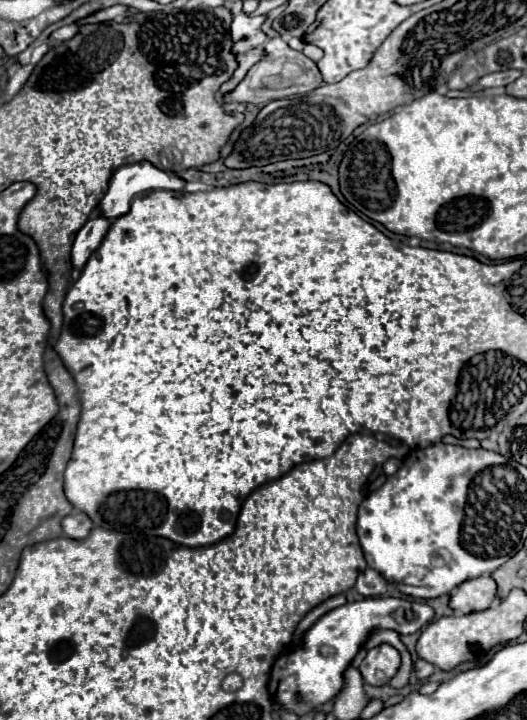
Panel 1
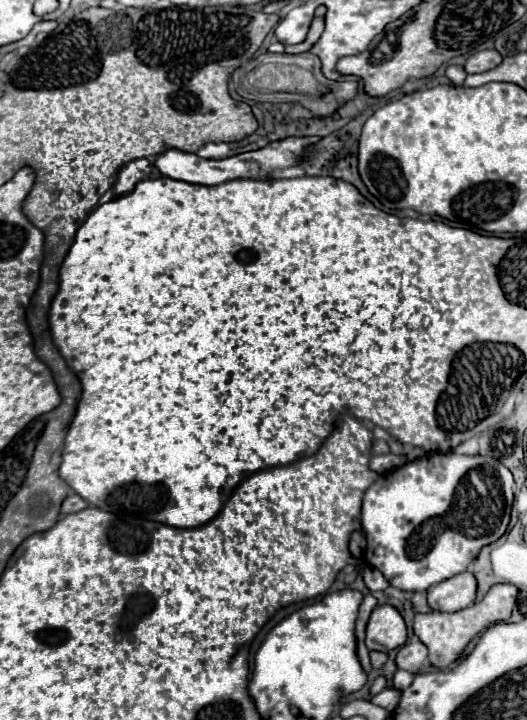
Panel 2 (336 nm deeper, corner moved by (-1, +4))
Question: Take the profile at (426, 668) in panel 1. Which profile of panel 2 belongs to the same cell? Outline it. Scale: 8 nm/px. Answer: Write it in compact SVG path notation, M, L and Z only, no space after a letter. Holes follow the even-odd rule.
M410 642L410 644L404 644L400 650L398 650L398 656L396 656L396 666L400 670L406 670L406 672L412 672L416 674L424 660L428 656L428 650L422 642Z

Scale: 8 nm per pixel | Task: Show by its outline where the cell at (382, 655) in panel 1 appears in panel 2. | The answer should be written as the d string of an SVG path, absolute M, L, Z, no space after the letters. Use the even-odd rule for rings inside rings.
M378 606L366 628L366 646L368 650L390 652L394 648L404 646L406 642L406 624L396 608L392 606Z

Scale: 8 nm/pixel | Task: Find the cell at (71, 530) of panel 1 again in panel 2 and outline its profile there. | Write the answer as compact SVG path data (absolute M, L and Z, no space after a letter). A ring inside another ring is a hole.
M70 494L62 502L62 514L74 514L76 510L84 510L84 506L88 506L88 502L84 498L80 498L78 494Z

